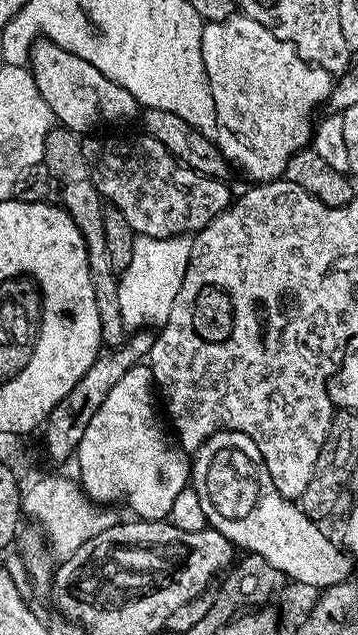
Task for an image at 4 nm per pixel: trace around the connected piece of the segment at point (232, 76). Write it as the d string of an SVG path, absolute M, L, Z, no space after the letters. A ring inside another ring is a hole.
M233 16L224 22L210 22L200 32L200 65L206 68L208 92L214 100L216 132L214 141L224 158L252 178L253 183L275 182L284 178L286 164L312 141L314 117L312 109L327 103L332 91L333 75L310 65L286 40L278 40L274 32L262 28L258 20Z

